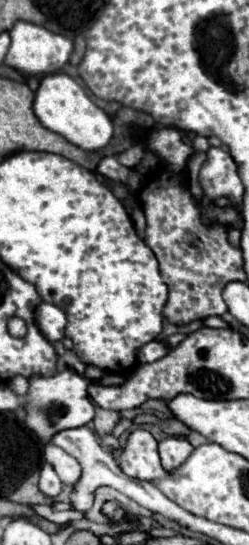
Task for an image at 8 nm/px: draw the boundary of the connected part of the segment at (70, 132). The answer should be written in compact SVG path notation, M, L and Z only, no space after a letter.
M62 72L50 74L40 82L40 88L34 98L34 112L48 130L64 136L68 142L88 152L104 148L114 136L112 118L88 98L84 88L76 80Z

